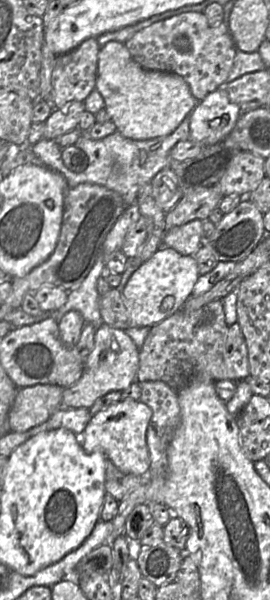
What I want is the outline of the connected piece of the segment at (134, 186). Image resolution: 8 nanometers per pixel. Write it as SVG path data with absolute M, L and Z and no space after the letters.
M186 116L179 126L166 136L148 140L133 140L124 137L118 131L101 140L93 140L86 133L80 136L74 146L83 150L89 163L84 172L70 171L63 163L62 149L54 140L42 139L31 146L32 152L49 169L64 177L69 188L81 183L91 183L105 186L119 193L126 206L133 204L140 189L150 183L153 177L164 167L170 165L170 151L179 141L189 139L190 116Z

